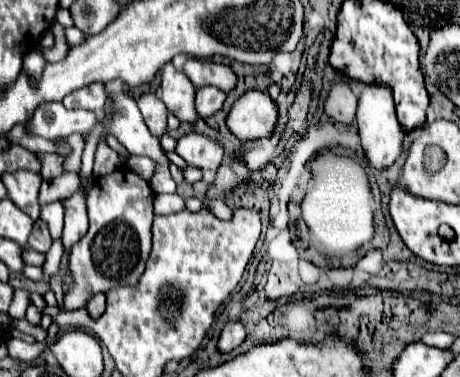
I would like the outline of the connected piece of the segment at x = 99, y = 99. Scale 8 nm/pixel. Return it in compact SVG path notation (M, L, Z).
M90 83L74 93L68 93L62 103L66 109L90 109L94 113L102 113L106 105L106 87L104 83Z

